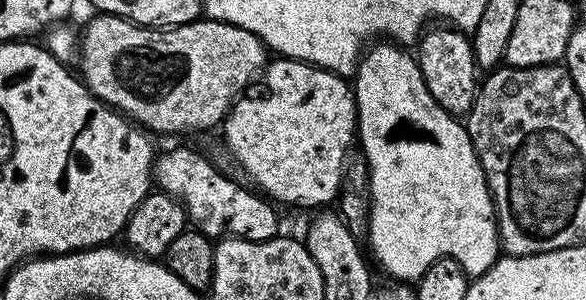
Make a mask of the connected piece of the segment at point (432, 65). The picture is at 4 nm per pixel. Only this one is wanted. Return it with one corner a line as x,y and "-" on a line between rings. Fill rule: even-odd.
447,25
435,26
439,27
433,28
432,31
424,30
417,43
421,77
429,93
433,93
433,101
437,101
441,109
445,109
450,115
463,117
471,110
477,90
477,66
472,40
458,29
452,29

